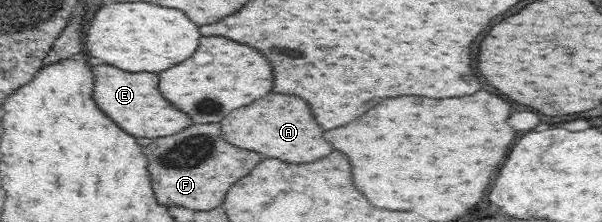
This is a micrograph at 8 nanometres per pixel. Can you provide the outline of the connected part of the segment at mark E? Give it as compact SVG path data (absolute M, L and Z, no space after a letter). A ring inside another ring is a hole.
M91 65L91 73L95 77L93 95L90 95L94 107L125 133L133 137L165 137L191 125L187 117L163 105L163 97L155 93L155 73L123 73L109 65Z

